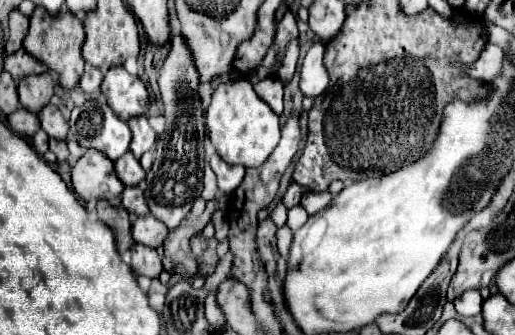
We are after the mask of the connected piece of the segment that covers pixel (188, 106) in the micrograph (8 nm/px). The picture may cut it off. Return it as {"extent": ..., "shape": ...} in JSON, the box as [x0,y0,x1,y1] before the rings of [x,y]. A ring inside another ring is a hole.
{"extent":[145,27,205,229],"shape":[[[173,27],[171,53],[165,59],[159,71],[159,89],[161,101],[165,107],[165,133],[157,143],[157,157],[145,179],[145,197],[151,213],[163,221],[169,229],[175,229],[191,211],[193,201],[203,191],[203,167],[205,167],[205,129],[203,129],[203,111],[199,105],[199,75],[193,63],[193,57],[179,35],[179,29]]]}

